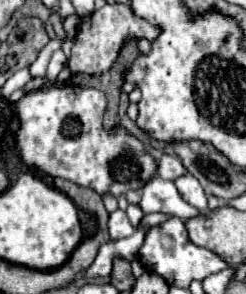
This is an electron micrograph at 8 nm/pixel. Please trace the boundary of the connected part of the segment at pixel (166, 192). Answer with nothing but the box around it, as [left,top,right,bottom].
[140,177,198,221]

